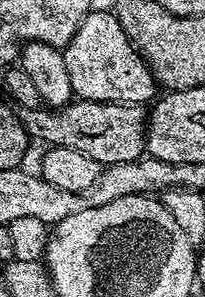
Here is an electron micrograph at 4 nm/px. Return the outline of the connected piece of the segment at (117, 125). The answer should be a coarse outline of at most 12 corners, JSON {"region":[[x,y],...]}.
{"region":[[143,106],[23,109],[24,131],[103,167],[146,153]]}

